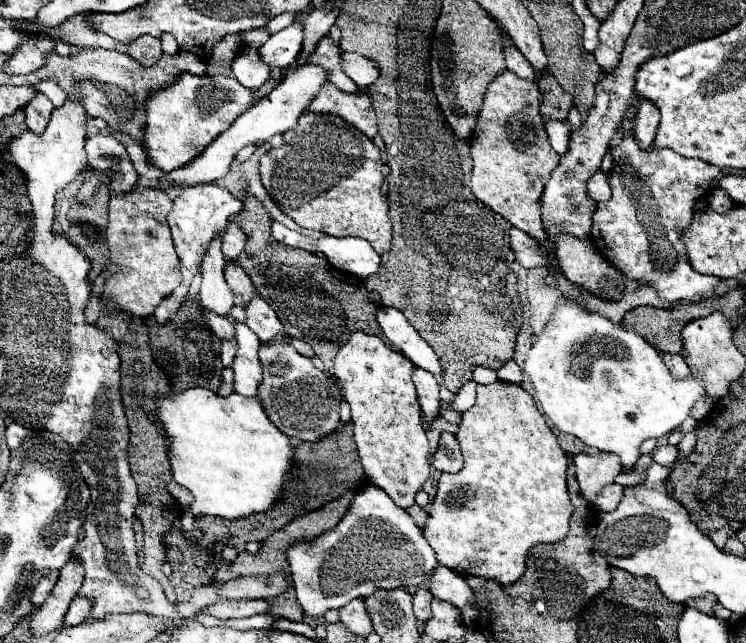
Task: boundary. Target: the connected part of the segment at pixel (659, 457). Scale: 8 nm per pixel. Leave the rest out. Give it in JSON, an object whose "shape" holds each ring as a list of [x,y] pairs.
{"shape":[[[660,446],[660,448],[656,448],[656,450],[652,452],[652,458],[654,458],[654,462],[658,462],[658,464],[674,466],[676,454],[678,454],[678,448],[676,448],[676,446]]]}

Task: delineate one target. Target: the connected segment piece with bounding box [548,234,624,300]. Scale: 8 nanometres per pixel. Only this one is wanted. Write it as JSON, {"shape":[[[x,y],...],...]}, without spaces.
{"shape":[[[548,234],[548,242],[554,248],[556,260],[558,260],[558,268],[562,270],[562,274],[570,280],[576,282],[584,288],[588,288],[592,294],[600,296],[600,298],[608,298],[608,300],[618,300],[622,290],[624,290],[624,282],[618,270],[610,268],[608,262],[600,256],[600,252],[596,250],[592,240],[580,240],[580,238],[572,238],[572,234]]]}

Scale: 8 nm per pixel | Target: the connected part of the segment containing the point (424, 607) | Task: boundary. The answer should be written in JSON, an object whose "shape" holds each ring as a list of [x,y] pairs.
{"shape":[[[420,588],[420,590],[416,590],[416,592],[412,594],[412,604],[414,604],[414,614],[416,614],[416,618],[420,618],[420,620],[430,620],[430,616],[432,616],[430,602],[432,602],[432,594],[430,594],[428,590],[424,590],[424,588]]]}

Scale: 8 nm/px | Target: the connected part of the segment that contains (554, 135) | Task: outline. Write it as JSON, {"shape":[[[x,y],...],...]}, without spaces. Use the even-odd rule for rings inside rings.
{"shape":[[[550,120],[550,122],[546,122],[546,132],[548,132],[552,148],[558,154],[566,154],[568,152],[568,142],[570,142],[568,124],[566,122],[558,122],[558,120]]]}

